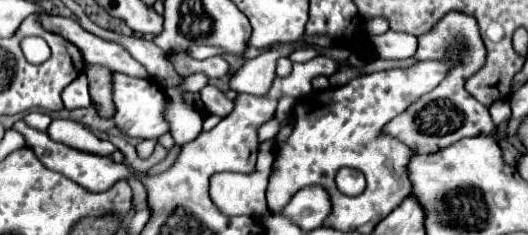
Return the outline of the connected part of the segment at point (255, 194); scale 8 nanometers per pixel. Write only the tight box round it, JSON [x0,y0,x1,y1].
[211,140,275,216]

